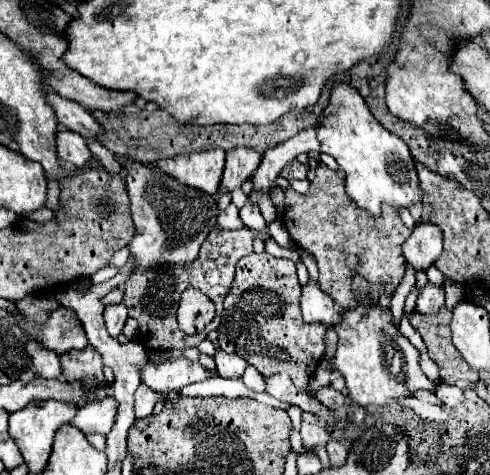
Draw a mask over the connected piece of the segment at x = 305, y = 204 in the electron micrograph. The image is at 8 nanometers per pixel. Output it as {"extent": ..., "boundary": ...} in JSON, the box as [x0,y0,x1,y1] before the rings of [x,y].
{"extent":[284,164,410,310],"boundary":[[[324,164],[316,168],[316,178],[312,180],[306,194],[298,194],[292,188],[284,190],[284,226],[288,228],[296,246],[308,250],[314,256],[320,270],[320,286],[344,310],[356,306],[354,294],[350,290],[352,270],[346,264],[348,254],[358,256],[358,274],[370,282],[372,302],[378,300],[382,282],[386,284],[386,290],[394,292],[404,278],[406,260],[402,256],[402,244],[410,236],[410,230],[400,220],[398,210],[384,204],[382,214],[372,216],[370,212],[358,208],[344,190],[344,178]]]}

